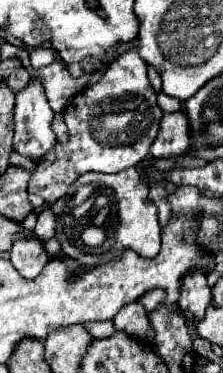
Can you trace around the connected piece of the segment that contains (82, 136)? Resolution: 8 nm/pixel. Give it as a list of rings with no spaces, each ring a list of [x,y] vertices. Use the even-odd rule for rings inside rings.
[[[137,39],[131,41],[131,49],[119,55],[109,67],[107,73],[89,89],[81,91],[79,95],[73,97],[73,101],[65,107],[63,117],[69,127],[69,143],[57,143],[49,155],[37,165],[37,169],[31,173],[29,181],[29,193],[41,195],[47,203],[55,203],[61,199],[69,185],[75,183],[77,177],[95,171],[95,173],[119,173],[123,169],[139,165],[139,161],[145,161],[149,157],[149,147],[153,139],[159,133],[159,123],[163,117],[163,111],[157,105],[157,93],[153,91],[149,79],[147,79],[147,63],[139,57],[137,49]]]

